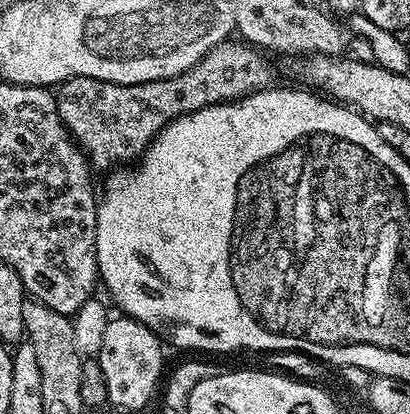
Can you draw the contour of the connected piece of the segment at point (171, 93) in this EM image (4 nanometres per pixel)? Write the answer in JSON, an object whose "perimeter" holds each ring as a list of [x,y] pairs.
{"perimeter":[[[241,40],[222,41],[197,65],[175,77],[121,85],[91,77],[70,77],[57,86],[58,110],[66,130],[77,141],[95,170],[113,170],[141,158],[170,121],[209,105],[238,101],[259,89],[271,88],[274,69],[255,46]]]}

